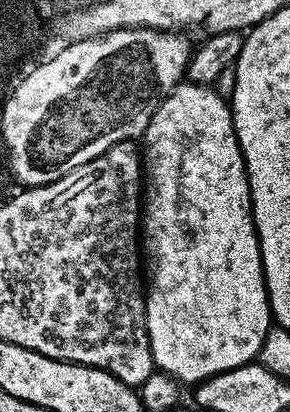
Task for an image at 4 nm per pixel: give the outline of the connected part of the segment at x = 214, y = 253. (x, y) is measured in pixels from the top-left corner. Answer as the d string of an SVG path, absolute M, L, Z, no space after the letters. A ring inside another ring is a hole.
M180 83L176 86L166 98L156 107L156 111L152 115L152 119L148 123L144 140L140 145L140 156L144 166L144 212L140 217L140 225L144 230L144 237L150 240L150 277L148 273L148 288L145 290L146 295L146 330L148 331L148 339L150 340L150 350L154 356L155 366L161 372L164 372L169 377L173 377L183 386L193 387L199 381L207 381L212 375L220 375L227 373L233 369L238 369L242 365L249 365L259 356L261 347L265 343L265 337L268 335L272 326L272 314L270 311L270 296L266 294L266 277L262 273L262 249L258 246L258 233L254 229L254 211L250 208L250 184L246 178L246 164L242 158L242 148L238 146L238 136L234 130L234 114L231 106L228 104L227 98L222 97L213 88L204 85L195 85L193 83Z

